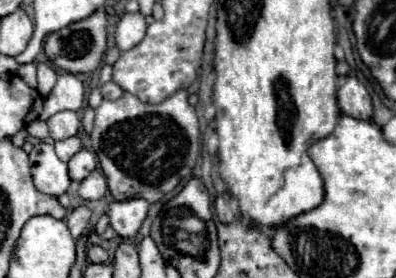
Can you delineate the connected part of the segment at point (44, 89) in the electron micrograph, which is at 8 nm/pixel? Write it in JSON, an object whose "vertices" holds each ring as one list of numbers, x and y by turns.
{"vertices":[[35,62,37,64,37,78,39,78,39,94,41,96,47,96,49,92,51,92,51,88,55,86,55,78,57,78,57,74,55,74,55,70,49,66,49,64,45,64,45,62]]}

